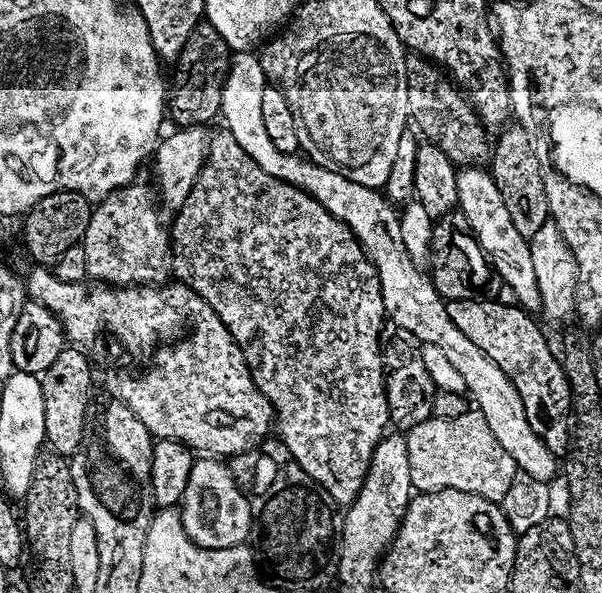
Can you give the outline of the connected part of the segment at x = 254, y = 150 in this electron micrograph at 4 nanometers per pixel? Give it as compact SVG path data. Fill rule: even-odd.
M252 50L238 51L230 58L221 98L220 118L225 119L224 130L229 131L235 141L239 141L243 153L247 153L247 157L251 157L251 161L255 161L259 169L271 173L276 179L295 185L300 191L306 191L308 195L315 197L315 201L322 203L340 223L345 223L352 229L361 246L365 248L365 254L373 263L373 268L377 270L386 316L396 327L407 329L407 333L415 333L415 337L423 345L430 343L443 349L447 361L451 361L459 377L463 377L468 398L475 404L476 410L483 413L487 425L491 425L491 433L495 433L499 445L503 445L503 449L511 453L518 471L525 471L536 479L552 480L552 475L559 471L558 456L553 455L551 449L543 445L535 429L531 429L531 424L527 421L527 409L523 409L523 401L515 385L511 385L507 373L503 373L503 369L499 369L499 365L495 365L495 361L491 361L491 357L487 357L487 353L483 353L479 345L473 344L466 335L459 333L451 317L447 317L446 300L433 288L426 272L414 263L411 254L404 248L400 218L394 204L380 190L359 185L339 173L318 167L300 154L279 153L271 137L267 137L263 126L262 98L265 86L267 80L263 65Z

